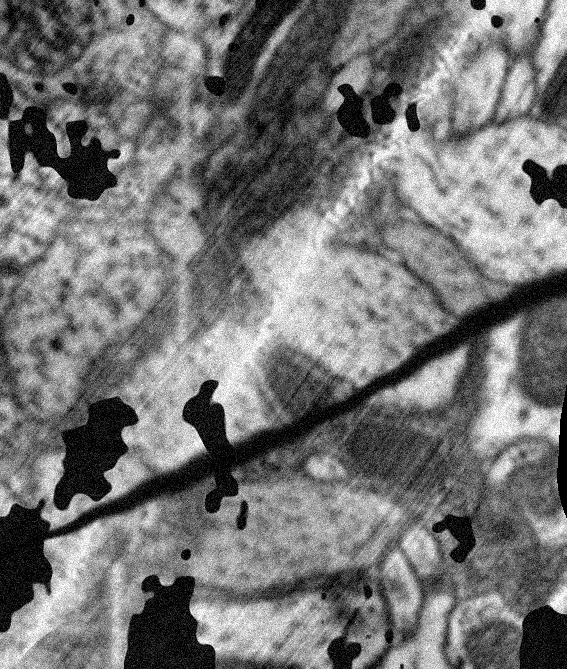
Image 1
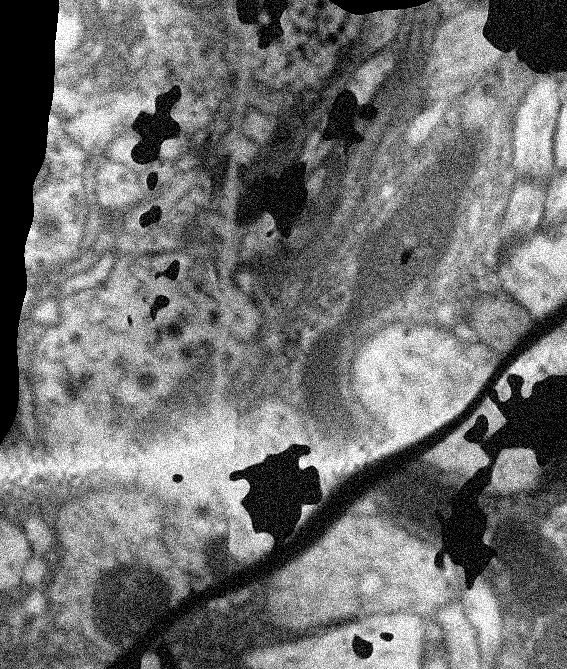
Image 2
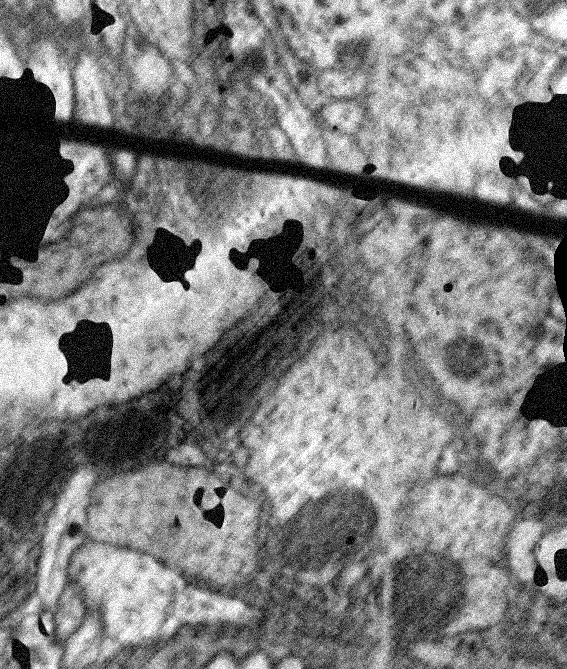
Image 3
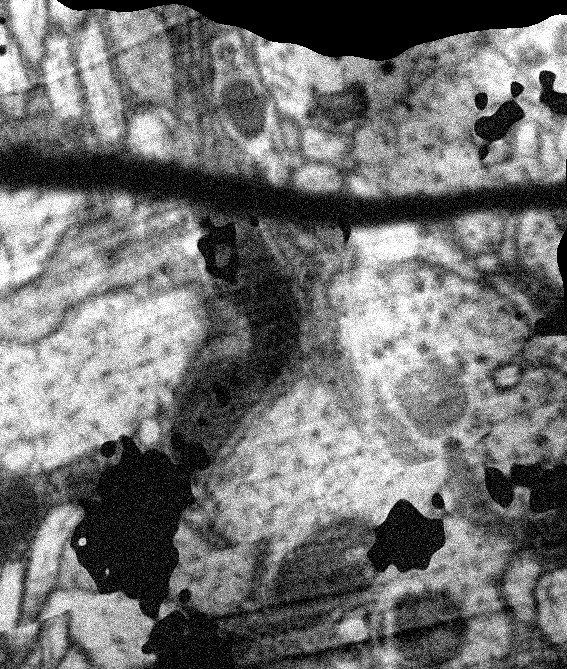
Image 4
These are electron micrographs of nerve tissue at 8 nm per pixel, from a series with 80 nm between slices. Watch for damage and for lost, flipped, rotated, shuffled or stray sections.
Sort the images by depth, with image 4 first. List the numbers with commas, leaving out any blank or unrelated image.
4, 3, 2, 1

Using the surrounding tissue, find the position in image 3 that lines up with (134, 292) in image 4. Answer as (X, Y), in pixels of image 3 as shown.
(144, 273)

